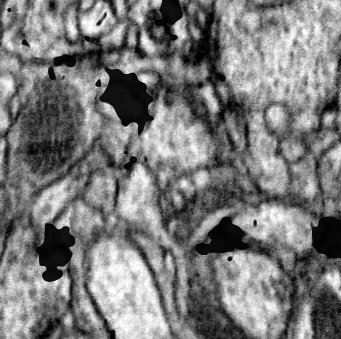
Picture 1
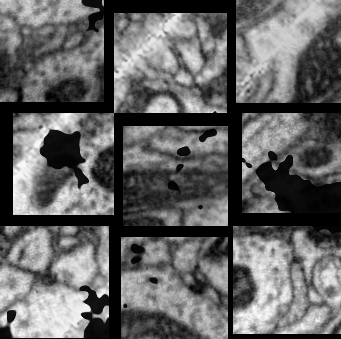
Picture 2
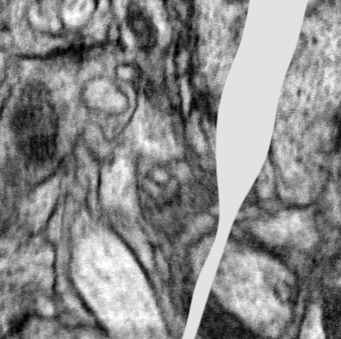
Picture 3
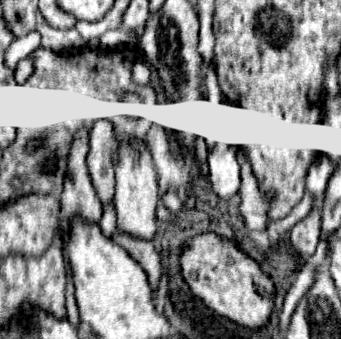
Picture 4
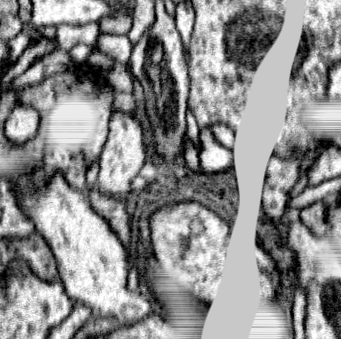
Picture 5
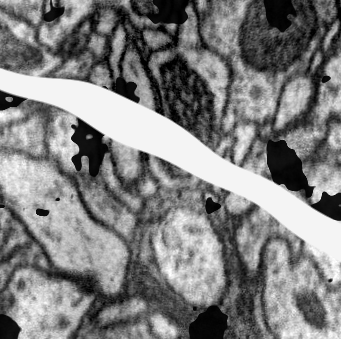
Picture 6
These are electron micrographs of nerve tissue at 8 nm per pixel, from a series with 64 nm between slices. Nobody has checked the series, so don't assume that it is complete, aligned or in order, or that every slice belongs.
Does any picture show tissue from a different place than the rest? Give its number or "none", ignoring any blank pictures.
2

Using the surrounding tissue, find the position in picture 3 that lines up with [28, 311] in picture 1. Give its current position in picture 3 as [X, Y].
[5, 303]

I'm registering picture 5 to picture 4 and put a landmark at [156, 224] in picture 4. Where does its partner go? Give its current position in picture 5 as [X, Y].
[136, 196]

